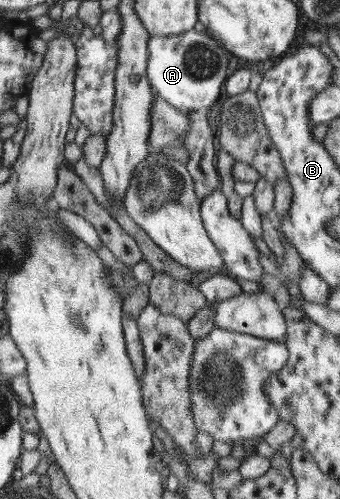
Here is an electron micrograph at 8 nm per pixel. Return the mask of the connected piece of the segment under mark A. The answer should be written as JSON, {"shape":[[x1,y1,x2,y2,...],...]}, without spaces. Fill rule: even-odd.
{"shape":[[186,31,180,35,149,39,148,79,153,91,178,111,206,112,220,96,228,69,228,51,206,32]]}

